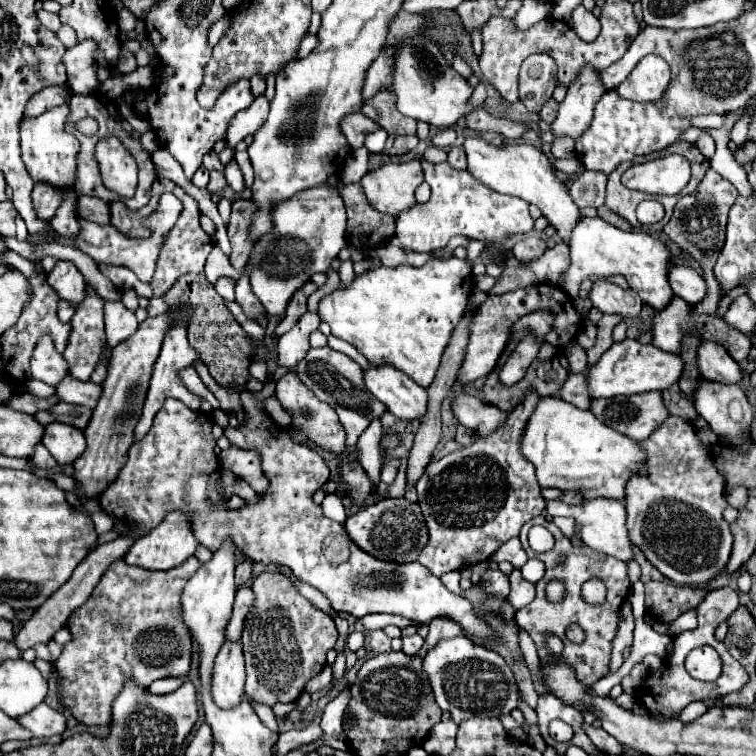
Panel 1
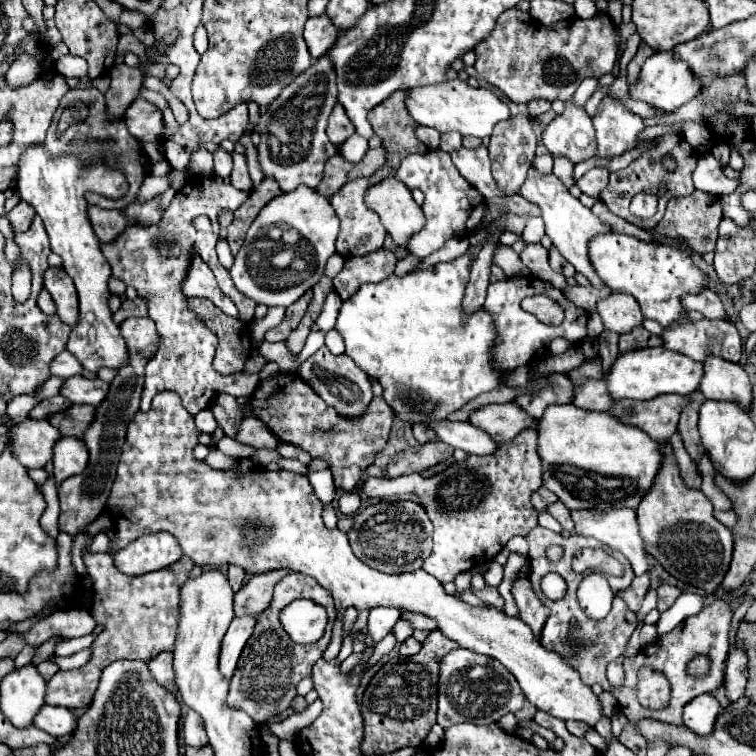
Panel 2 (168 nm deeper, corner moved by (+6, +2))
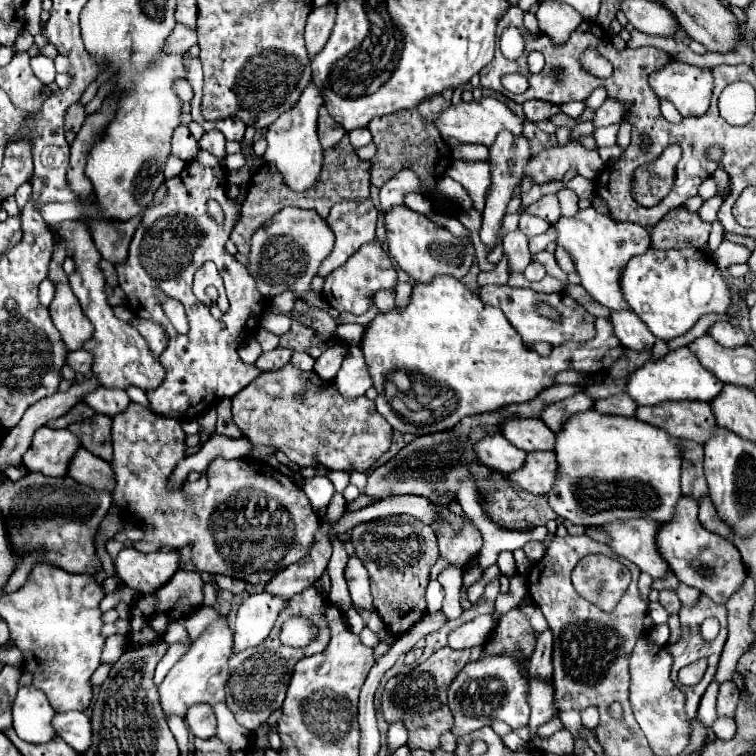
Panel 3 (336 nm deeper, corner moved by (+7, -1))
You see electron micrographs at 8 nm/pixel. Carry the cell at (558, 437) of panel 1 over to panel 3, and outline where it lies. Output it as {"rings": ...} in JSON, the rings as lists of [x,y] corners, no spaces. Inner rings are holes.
{"rings":[[[586,410],[572,414],[560,432],[556,432],[556,480],[552,492],[548,492],[550,508],[570,520],[572,524],[592,526],[606,524],[616,518],[652,518],[656,522],[670,520],[674,512],[674,504],[680,498],[680,454],[678,454],[678,438],[668,436],[664,430],[654,428],[646,422],[626,416],[608,416],[596,410]]]}

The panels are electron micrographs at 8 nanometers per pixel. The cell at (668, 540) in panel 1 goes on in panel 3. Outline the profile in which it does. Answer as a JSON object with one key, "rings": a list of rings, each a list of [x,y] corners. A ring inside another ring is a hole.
{"rings":[[[680,496],[674,516],[668,522],[660,522],[658,534],[656,534],[656,546],[660,556],[670,564],[672,574],[682,582],[688,584],[708,598],[712,598],[716,604],[724,604],[744,582],[746,568],[742,562],[740,552],[736,546],[706,530],[698,520],[698,502],[694,502],[690,496]]]}

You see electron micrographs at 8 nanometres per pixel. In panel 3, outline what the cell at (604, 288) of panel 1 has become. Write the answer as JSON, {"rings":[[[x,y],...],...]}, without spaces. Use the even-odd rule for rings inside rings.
{"rings":[[[618,310],[610,314],[610,324],[614,328],[616,338],[632,350],[644,350],[644,348],[652,348],[656,336],[652,336],[652,332],[648,332],[646,324],[636,316],[636,312],[628,310]]]}

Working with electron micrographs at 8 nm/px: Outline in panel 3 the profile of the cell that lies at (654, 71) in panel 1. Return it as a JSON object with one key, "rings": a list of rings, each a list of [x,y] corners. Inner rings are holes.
{"rings":[[[668,62],[650,76],[650,88],[660,100],[672,100],[682,116],[700,116],[710,106],[712,74],[682,62]]]}

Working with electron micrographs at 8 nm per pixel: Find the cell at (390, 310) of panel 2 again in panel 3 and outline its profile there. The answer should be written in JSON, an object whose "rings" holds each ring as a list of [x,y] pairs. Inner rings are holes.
{"rings":[[[436,276],[428,284],[414,284],[406,308],[380,312],[370,324],[366,324],[360,348],[372,376],[372,384],[378,390],[376,410],[388,420],[394,430],[410,432],[416,436],[448,430],[456,426],[464,416],[496,410],[512,402],[528,402],[544,388],[552,386],[554,374],[558,374],[560,370],[574,368],[594,374],[610,368],[612,362],[622,356],[622,344],[614,336],[610,322],[606,318],[596,318],[596,336],[592,340],[584,344],[566,342],[554,346],[552,354],[544,358],[522,344],[520,334],[510,326],[500,308],[484,306],[484,302],[462,280],[456,280],[452,276]],[[392,370],[416,370],[428,380],[436,382],[438,388],[388,388],[388,372]]]}

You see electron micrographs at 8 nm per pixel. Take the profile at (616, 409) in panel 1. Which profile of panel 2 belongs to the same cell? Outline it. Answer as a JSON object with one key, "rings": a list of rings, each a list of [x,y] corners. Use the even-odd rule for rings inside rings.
{"rings":[[[669,395],[669,397],[655,397],[653,401],[615,401],[615,407],[609,411],[615,417],[619,417],[625,423],[633,423],[639,429],[643,429],[649,437],[657,439],[657,441],[669,441],[671,435],[677,431],[677,423],[679,423],[679,415],[685,409],[685,405],[689,403],[689,397],[677,397],[677,395]]]}

